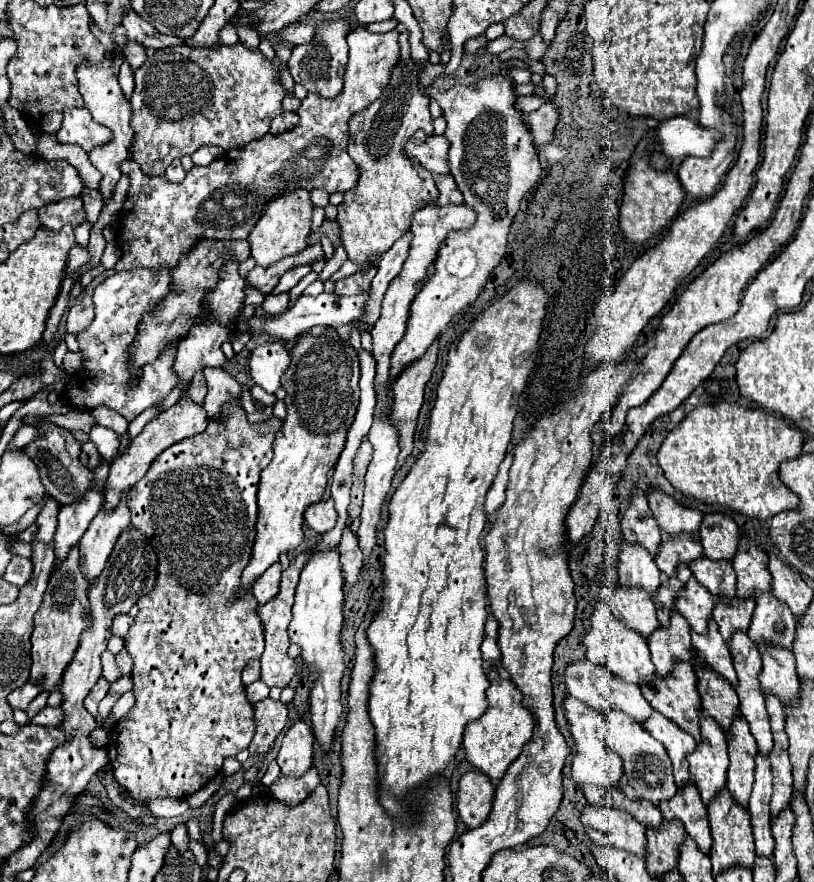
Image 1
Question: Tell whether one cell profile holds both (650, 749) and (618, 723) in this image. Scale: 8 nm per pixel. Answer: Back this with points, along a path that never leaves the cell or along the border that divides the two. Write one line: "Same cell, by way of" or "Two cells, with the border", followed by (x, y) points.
Same cell, by way of (631, 739)

